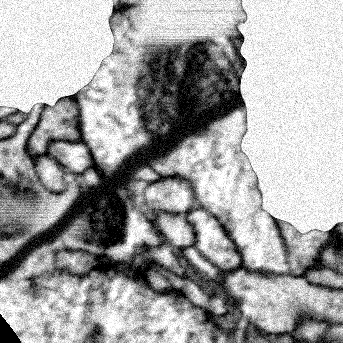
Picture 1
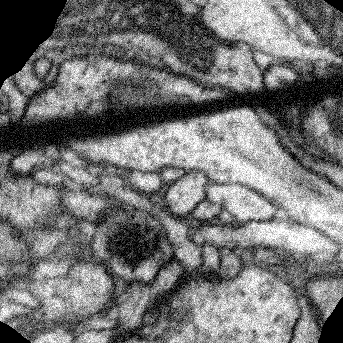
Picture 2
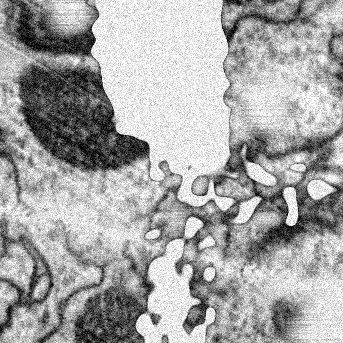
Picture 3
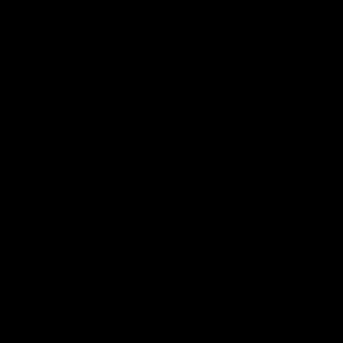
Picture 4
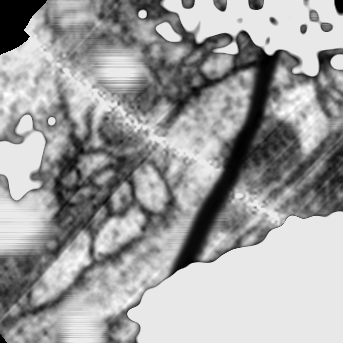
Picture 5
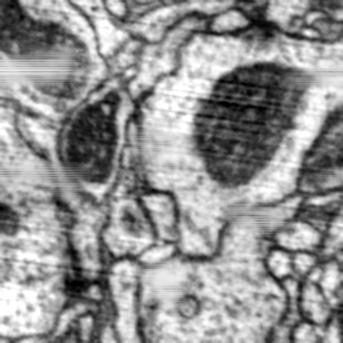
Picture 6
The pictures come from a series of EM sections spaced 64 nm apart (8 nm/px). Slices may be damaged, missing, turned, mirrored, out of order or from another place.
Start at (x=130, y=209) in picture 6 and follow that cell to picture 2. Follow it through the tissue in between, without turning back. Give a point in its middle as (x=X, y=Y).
(x=207, y=211)

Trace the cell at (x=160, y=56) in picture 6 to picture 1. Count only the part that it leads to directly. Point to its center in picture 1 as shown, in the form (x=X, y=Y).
(x=59, y=122)

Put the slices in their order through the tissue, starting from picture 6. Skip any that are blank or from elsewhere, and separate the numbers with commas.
6, 3, 1, 5, 2

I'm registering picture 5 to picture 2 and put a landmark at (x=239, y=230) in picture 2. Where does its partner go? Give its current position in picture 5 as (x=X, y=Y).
(x=92, y=215)

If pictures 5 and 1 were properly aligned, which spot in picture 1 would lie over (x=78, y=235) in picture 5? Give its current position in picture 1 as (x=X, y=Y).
(x=213, y=277)

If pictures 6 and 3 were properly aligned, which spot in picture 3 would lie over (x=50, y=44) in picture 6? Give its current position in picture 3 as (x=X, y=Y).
(x=103, y=331)

